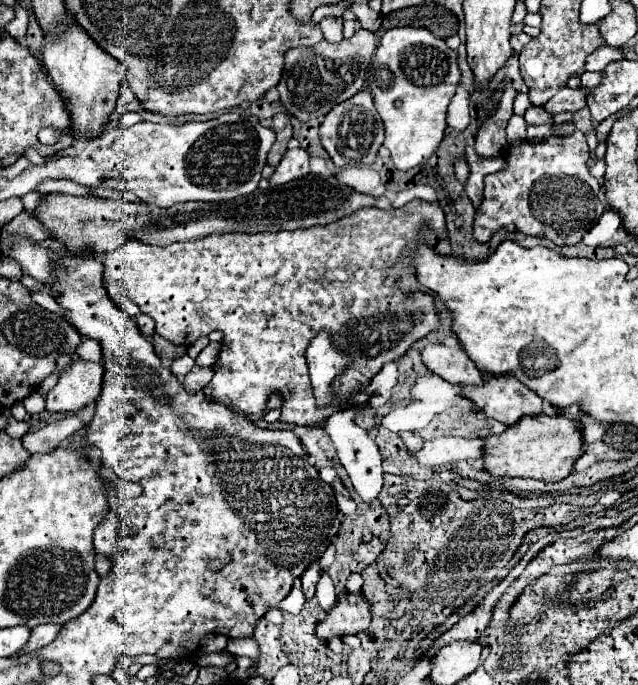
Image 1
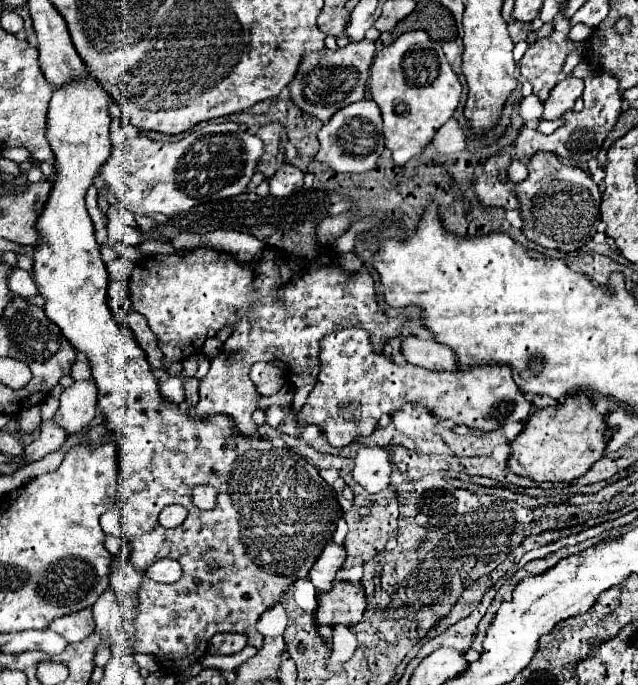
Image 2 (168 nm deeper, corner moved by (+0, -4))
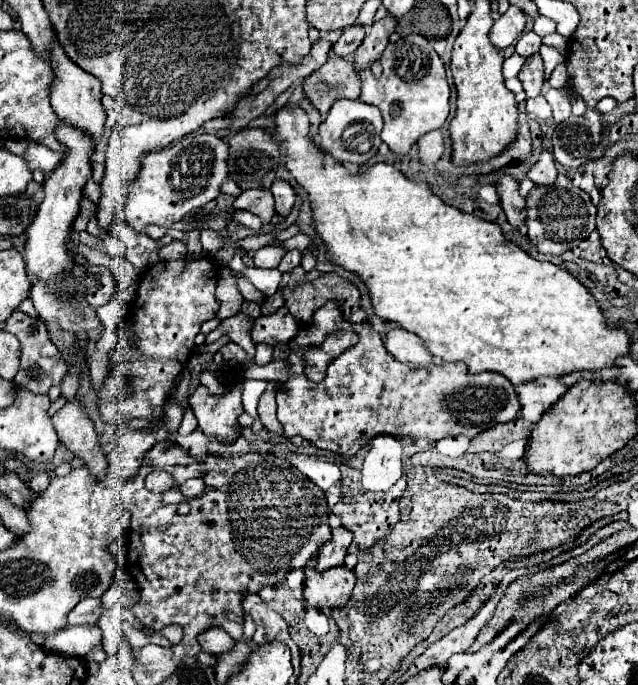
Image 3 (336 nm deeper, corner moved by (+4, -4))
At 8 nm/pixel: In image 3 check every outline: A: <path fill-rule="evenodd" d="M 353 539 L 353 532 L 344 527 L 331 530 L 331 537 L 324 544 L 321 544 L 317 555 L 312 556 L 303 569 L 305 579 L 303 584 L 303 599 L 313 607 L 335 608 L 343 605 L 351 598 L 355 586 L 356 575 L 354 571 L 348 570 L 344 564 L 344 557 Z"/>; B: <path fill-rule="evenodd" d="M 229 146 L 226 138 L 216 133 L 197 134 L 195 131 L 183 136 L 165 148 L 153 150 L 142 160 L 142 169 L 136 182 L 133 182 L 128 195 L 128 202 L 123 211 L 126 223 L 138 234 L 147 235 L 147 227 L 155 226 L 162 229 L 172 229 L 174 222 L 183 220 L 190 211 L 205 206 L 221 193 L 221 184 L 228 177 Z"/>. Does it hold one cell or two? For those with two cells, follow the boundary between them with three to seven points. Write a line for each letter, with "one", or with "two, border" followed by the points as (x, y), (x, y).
A: two, border (317, 555), (314, 561), (315, 566), (319, 569), (332, 567), (336, 564), (342, 565)
B: one

